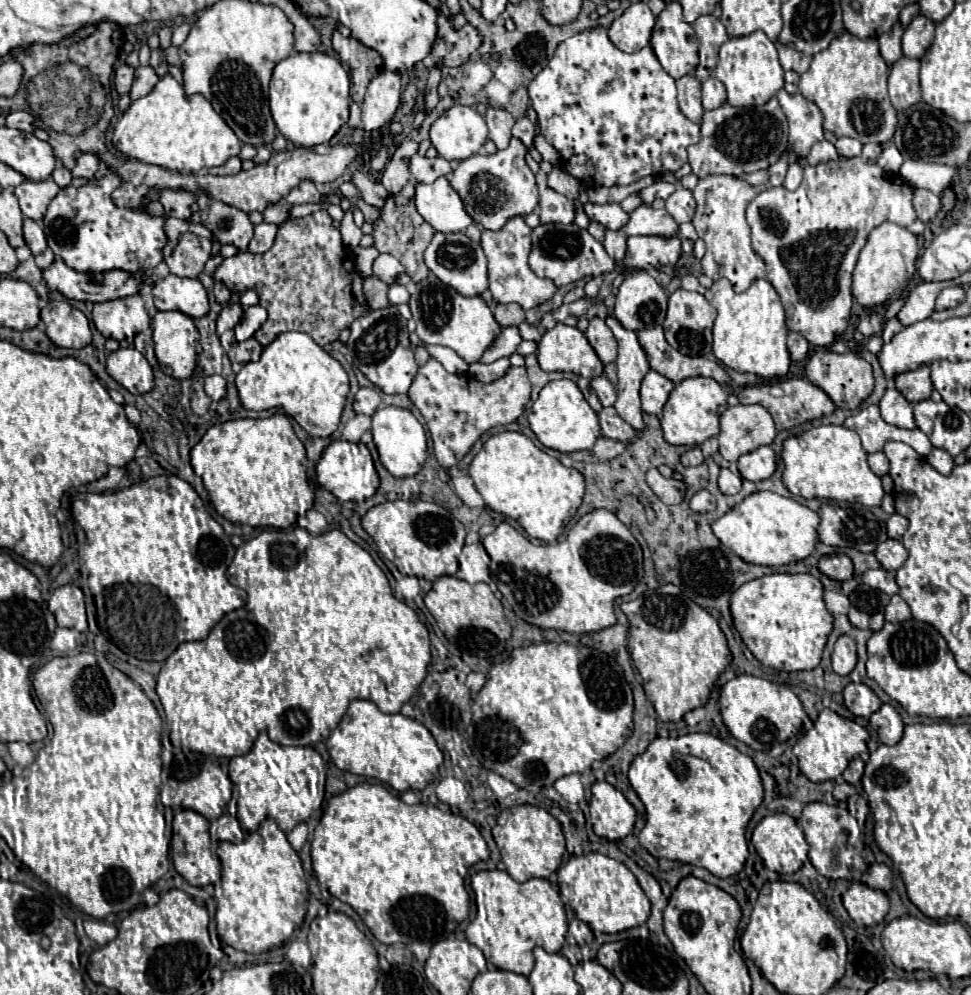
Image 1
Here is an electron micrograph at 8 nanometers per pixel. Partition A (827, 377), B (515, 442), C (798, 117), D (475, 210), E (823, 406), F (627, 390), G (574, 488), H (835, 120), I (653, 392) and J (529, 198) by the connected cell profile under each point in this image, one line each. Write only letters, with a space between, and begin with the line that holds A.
A
B G
C
D J
E
F
H
I

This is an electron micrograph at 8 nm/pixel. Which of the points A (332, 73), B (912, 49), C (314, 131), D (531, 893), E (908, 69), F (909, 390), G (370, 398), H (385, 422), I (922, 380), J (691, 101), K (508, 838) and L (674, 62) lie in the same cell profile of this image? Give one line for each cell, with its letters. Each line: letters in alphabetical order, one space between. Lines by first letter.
A C
B
D
E
F I
G
H
J
K
L

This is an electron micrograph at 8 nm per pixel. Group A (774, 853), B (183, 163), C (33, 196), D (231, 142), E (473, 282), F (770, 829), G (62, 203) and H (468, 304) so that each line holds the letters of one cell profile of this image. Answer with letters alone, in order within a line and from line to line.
A F
B D
C
E
G
H

